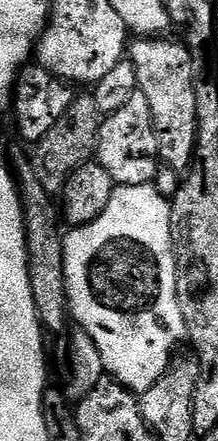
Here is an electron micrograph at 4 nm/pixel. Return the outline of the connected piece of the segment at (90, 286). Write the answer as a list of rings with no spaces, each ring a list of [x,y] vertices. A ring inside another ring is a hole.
[[[154,184],[116,185],[105,211],[101,211],[93,223],[76,225],[70,232],[63,239],[70,316],[74,324],[97,343],[104,370],[126,389],[141,395],[171,368],[171,352],[182,341],[184,344],[187,337],[187,324],[177,303],[177,263],[171,234],[170,200]]]

